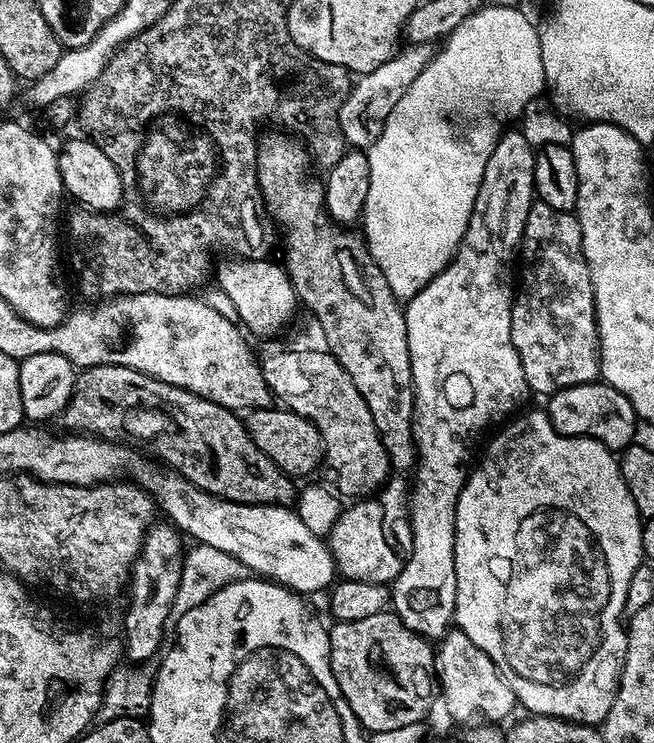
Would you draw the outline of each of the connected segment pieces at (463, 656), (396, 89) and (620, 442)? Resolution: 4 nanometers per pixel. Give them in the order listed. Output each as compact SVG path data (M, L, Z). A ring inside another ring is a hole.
M452 627L438 642L436 650L438 684L442 686L449 714L460 722L500 722L516 706L512 688L505 682L489 655L474 646L460 628Z
M433 42L410 44L401 47L392 57L378 66L377 70L363 73L352 86L339 110L339 126L345 143L353 149L367 150L381 136L384 122L401 101L418 75L425 69L438 51Z
M593 382L570 386L547 397L546 404L550 422L561 436L588 436L600 444L605 444L610 450L623 450L637 439L638 417L634 406L609 384Z

